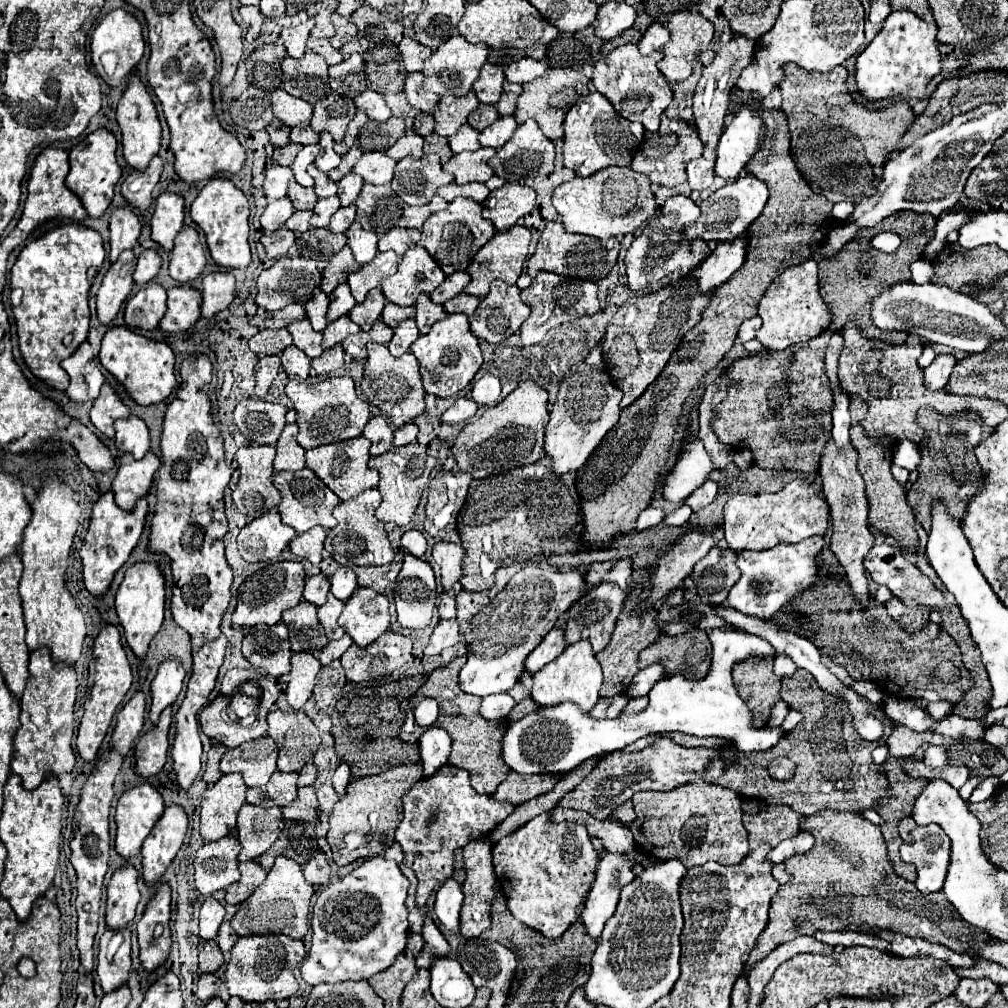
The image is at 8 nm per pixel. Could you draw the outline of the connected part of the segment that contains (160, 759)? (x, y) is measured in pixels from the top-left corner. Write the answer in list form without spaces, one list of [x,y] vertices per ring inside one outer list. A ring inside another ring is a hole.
[[[170,707],[162,711],[160,723],[140,737],[134,749],[134,769],[142,777],[154,777],[162,771],[168,751],[168,729],[170,729]]]

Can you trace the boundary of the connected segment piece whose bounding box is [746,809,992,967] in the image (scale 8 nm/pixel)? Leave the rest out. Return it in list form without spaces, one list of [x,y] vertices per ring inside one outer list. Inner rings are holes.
[[[830,809],[818,811],[818,815],[802,817],[800,829],[812,833],[814,845],[812,845],[810,851],[800,853],[800,855],[794,855],[794,857],[790,857],[788,861],[784,861],[786,873],[788,873],[792,879],[790,879],[788,885],[782,885],[782,887],[778,889],[778,893],[774,895],[772,905],[770,905],[770,921],[768,921],[766,929],[762,931],[762,935],[758,937],[756,947],[752,949],[746,967],[750,967],[750,965],[754,965],[756,961],[764,959],[764,957],[766,957],[770,951],[774,951],[778,945],[782,945],[782,943],[786,943],[786,941],[792,941],[792,939],[796,939],[798,935],[812,935],[812,933],[816,933],[816,931],[856,931],[856,927],[860,927],[860,929],[870,929],[870,931],[872,931],[872,929],[888,929],[888,931],[892,931],[892,933],[904,933],[904,935],[908,935],[908,937],[920,937],[920,939],[924,939],[924,941],[928,941],[928,943],[938,943],[938,945],[944,945],[944,947],[948,947],[948,949],[952,949],[952,951],[956,951],[956,953],[968,953],[968,955],[974,955],[974,947],[978,947],[978,945],[982,945],[982,943],[986,943],[986,941],[992,941],[990,937],[986,937],[984,931],[978,931],[976,927],[964,923],[964,919],[958,917],[958,911],[954,911],[954,907],[952,907],[952,903],[946,899],[946,895],[942,895],[942,893],[922,895],[922,893],[918,893],[918,889],[916,889],[914,883],[910,883],[910,881],[906,881],[906,879],[894,875],[894,873],[892,873],[892,865],[890,865],[890,861],[888,861],[888,857],[886,857],[886,841],[884,841],[882,833],[880,833],[880,827],[874,825],[874,823],[870,823],[870,821],[866,821],[866,819],[862,819],[858,813],[850,813],[850,811],[830,811]],[[798,917],[806,919],[808,925],[796,929],[794,919],[798,919]]]

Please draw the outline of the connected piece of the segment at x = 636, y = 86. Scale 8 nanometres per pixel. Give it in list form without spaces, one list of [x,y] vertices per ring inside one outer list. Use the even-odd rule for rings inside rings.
[[[628,43],[620,45],[606,57],[602,57],[594,65],[594,75],[592,83],[598,93],[602,93],[612,107],[616,109],[618,115],[626,117],[628,121],[638,121],[644,125],[646,131],[658,131],[660,125],[660,115],[672,101],[672,89],[666,77],[658,71],[658,61],[662,61],[662,51],[654,51],[650,55],[640,55],[638,47]]]

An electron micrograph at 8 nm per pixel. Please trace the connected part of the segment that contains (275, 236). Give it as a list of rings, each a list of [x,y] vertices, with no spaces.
[[[282,227],[282,229],[274,231],[274,233],[264,233],[260,237],[260,243],[264,245],[266,255],[270,259],[284,257],[288,253],[288,249],[294,245],[294,241],[296,241],[296,235],[290,229],[286,229],[286,227]]]

